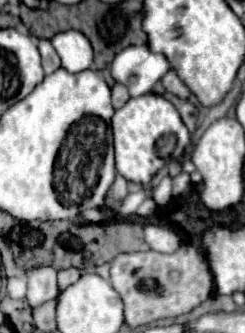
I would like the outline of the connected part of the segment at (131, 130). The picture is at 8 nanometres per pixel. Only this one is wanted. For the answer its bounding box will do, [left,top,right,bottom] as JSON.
[112,94,190,186]

